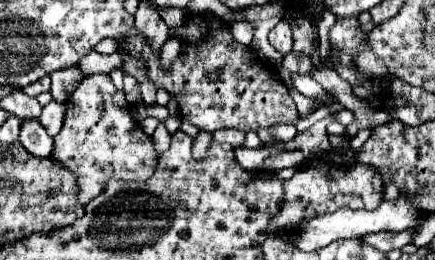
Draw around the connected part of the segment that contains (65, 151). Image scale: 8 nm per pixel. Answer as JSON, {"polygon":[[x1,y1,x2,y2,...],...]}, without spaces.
{"polygon":[[108,74,86,76,66,104,68,110,64,116,64,126,54,138,50,158,76,174,80,204,88,204,100,192,104,192,108,178,144,182,154,174,158,164,154,144,132,120,130,104,126,102,124,92,112,84]]}

